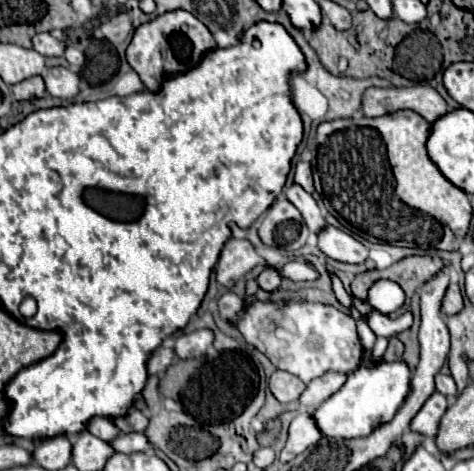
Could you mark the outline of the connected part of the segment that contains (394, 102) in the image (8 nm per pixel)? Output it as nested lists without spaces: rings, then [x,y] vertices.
[[[422,84],[406,88],[370,86],[362,94],[362,114],[366,118],[378,118],[404,108],[418,112],[428,122],[434,122],[434,118],[440,118],[448,110],[444,98],[432,86]]]

